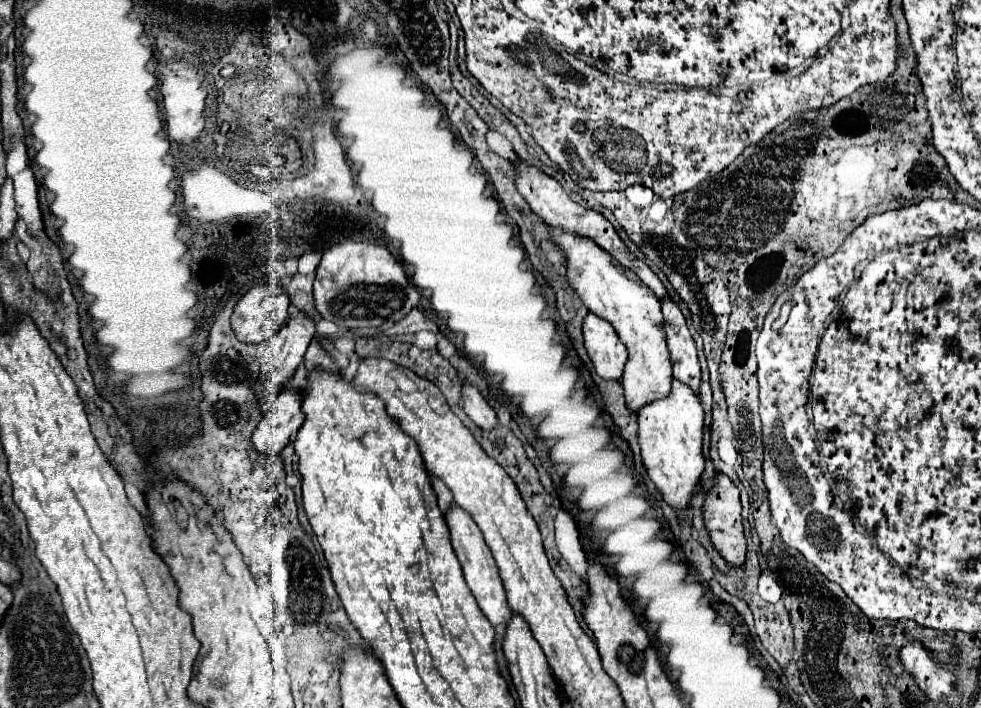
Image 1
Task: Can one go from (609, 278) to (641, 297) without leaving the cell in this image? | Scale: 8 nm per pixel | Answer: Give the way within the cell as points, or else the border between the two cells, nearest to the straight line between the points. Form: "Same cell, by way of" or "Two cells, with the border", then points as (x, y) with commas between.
Same cell, by way of (625, 287)

